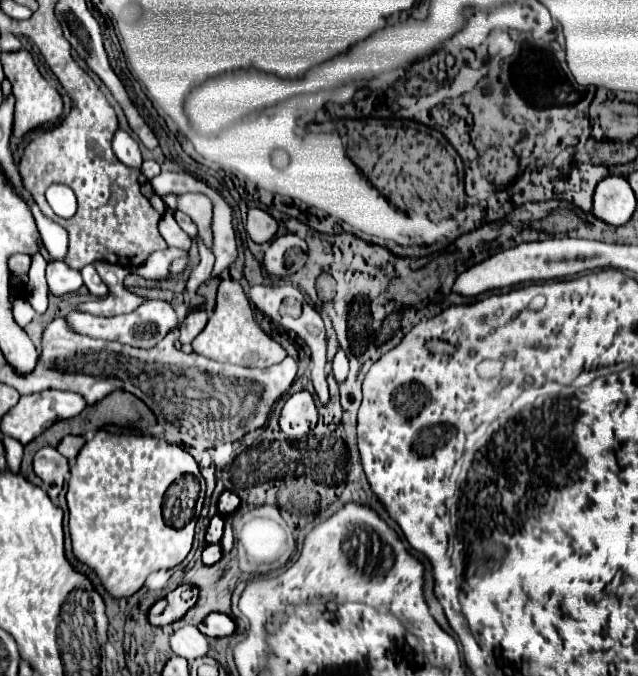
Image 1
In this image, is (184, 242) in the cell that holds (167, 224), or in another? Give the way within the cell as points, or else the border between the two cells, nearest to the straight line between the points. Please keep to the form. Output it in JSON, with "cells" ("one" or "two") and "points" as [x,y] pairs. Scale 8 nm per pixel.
{"cells":"one","points":[[174,232]]}

